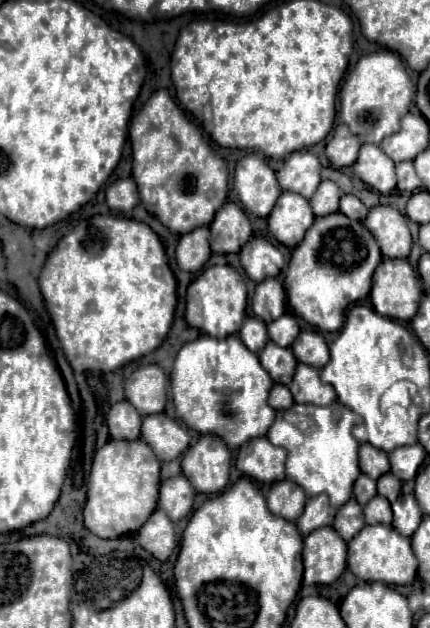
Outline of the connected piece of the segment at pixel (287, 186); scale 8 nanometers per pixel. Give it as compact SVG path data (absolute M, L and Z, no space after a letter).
M298 150L286 158L284 166L278 170L276 176L282 190L312 198L314 190L320 184L320 170L322 166L312 152Z

